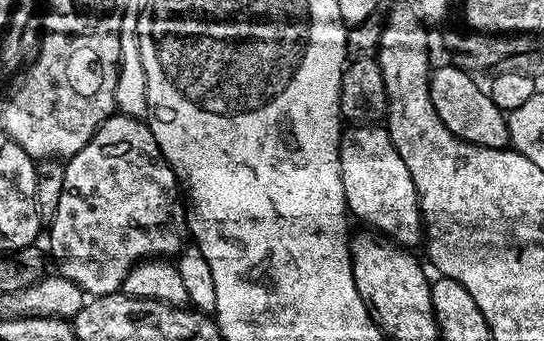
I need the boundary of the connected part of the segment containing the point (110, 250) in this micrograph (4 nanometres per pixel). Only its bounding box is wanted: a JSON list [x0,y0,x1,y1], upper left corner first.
[49,115,188,297]

